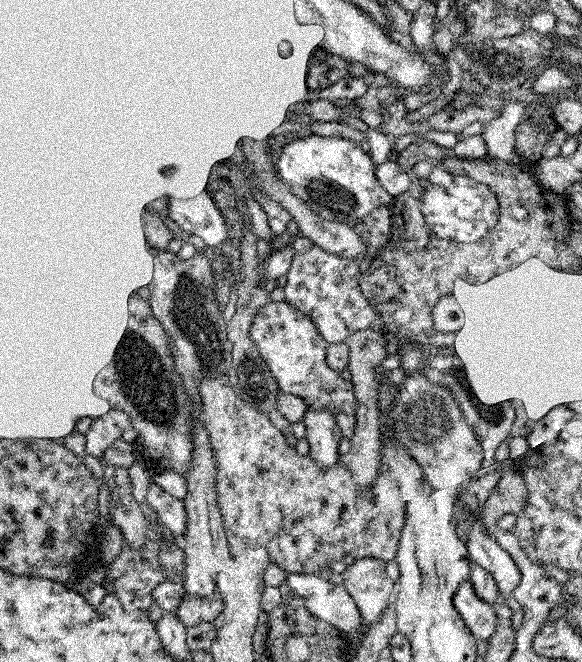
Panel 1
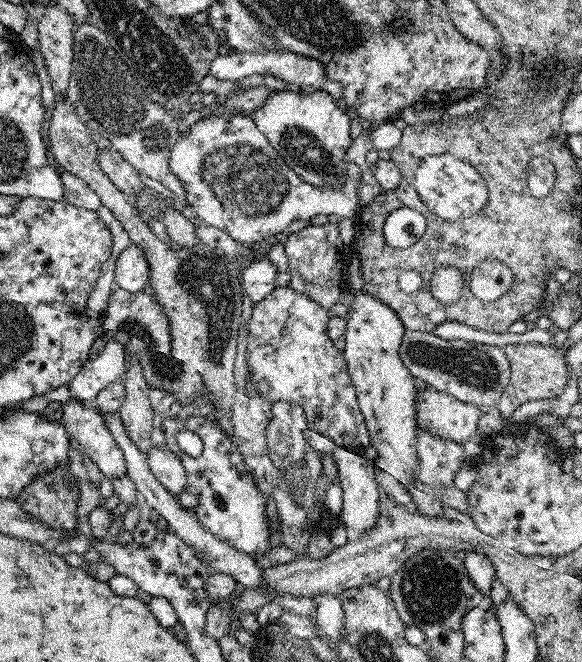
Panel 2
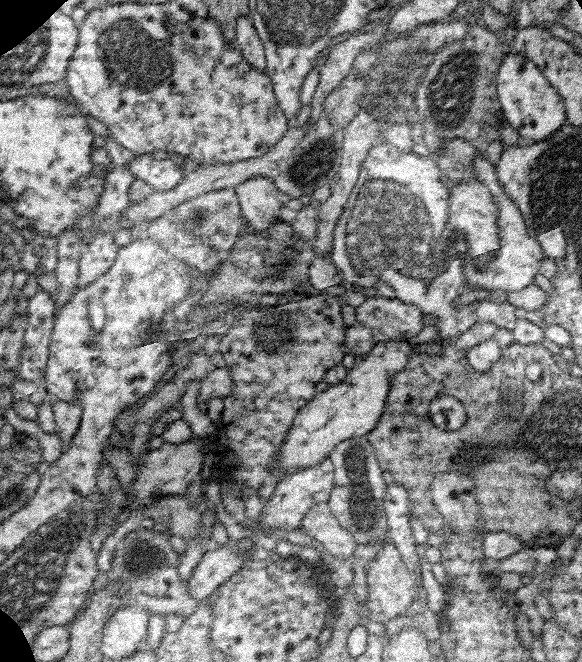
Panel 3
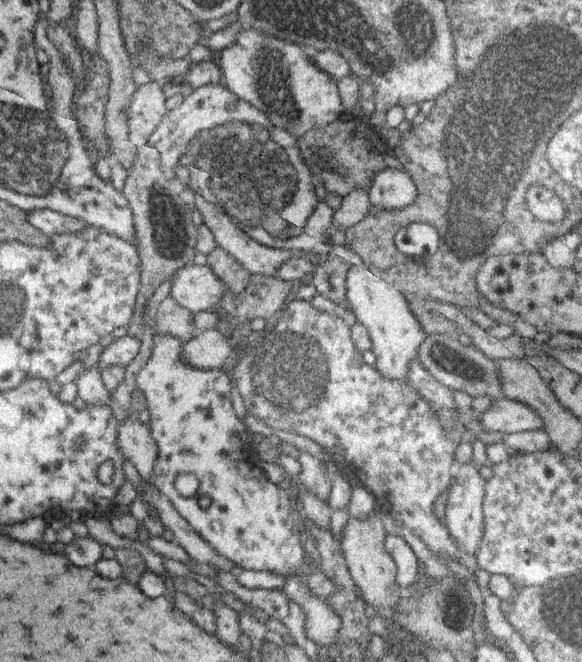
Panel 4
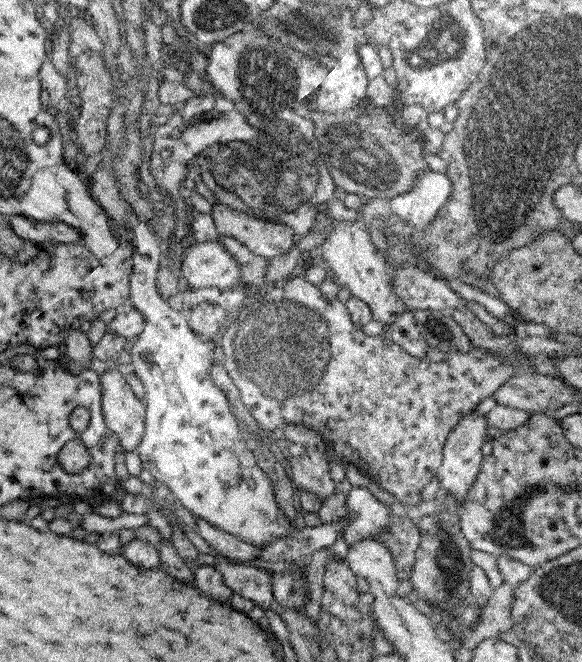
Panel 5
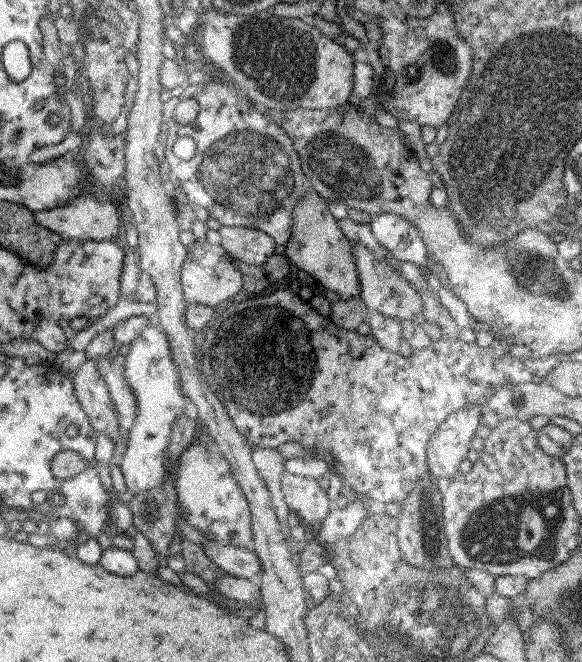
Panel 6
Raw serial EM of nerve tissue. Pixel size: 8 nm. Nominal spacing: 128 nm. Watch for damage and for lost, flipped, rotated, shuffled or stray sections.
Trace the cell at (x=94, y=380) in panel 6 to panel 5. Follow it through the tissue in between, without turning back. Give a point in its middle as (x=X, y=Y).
(x=124, y=414)

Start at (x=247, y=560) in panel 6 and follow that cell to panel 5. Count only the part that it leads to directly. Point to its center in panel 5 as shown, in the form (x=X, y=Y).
(x=231, y=547)

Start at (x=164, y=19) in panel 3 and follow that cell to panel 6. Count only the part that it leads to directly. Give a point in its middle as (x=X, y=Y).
(x=3, y=297)

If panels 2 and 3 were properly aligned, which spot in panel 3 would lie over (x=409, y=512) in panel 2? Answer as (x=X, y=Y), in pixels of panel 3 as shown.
(x=204, y=501)

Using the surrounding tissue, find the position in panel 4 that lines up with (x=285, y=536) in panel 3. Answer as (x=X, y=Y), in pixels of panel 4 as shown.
(x=479, y=463)

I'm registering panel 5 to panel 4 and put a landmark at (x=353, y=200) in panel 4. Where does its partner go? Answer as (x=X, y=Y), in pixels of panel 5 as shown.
(x=382, y=196)

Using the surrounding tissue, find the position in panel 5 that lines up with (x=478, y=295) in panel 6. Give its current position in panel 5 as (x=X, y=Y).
(x=491, y=282)

